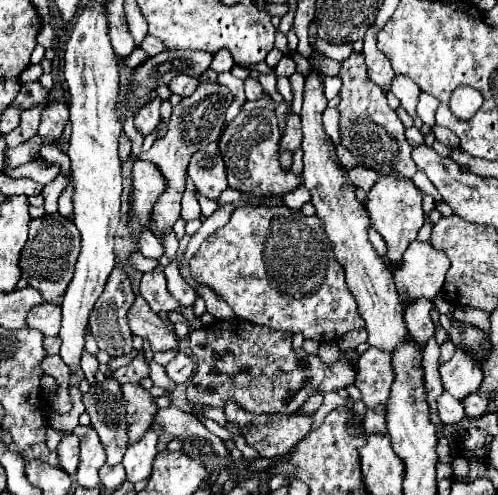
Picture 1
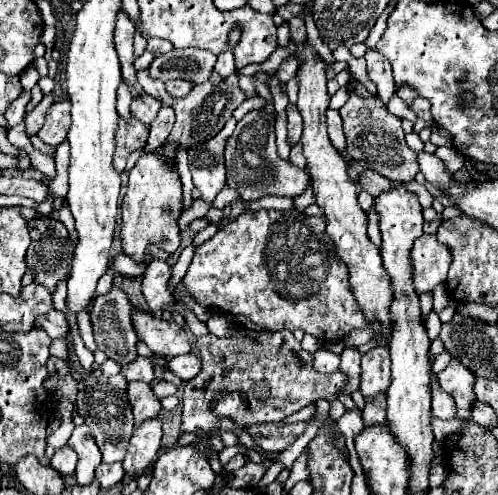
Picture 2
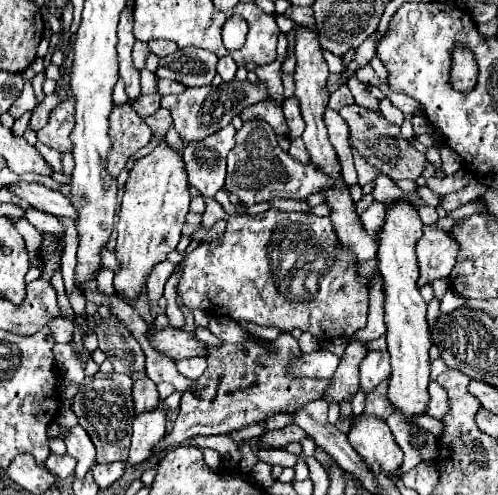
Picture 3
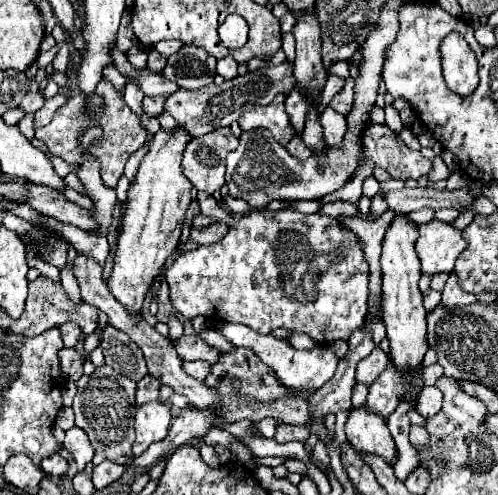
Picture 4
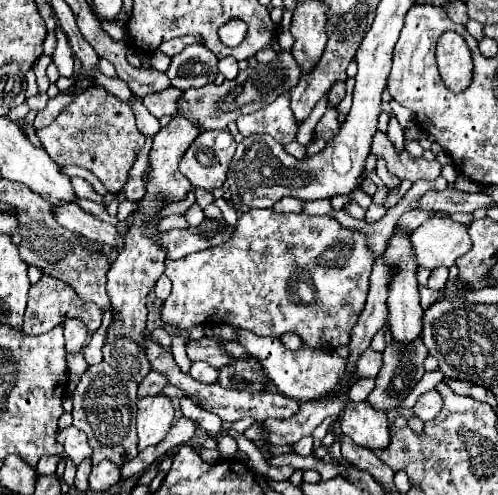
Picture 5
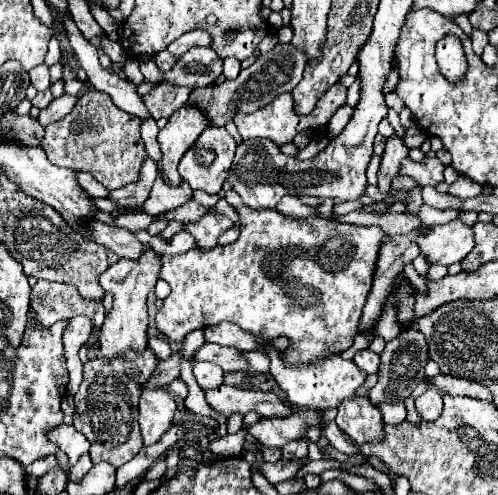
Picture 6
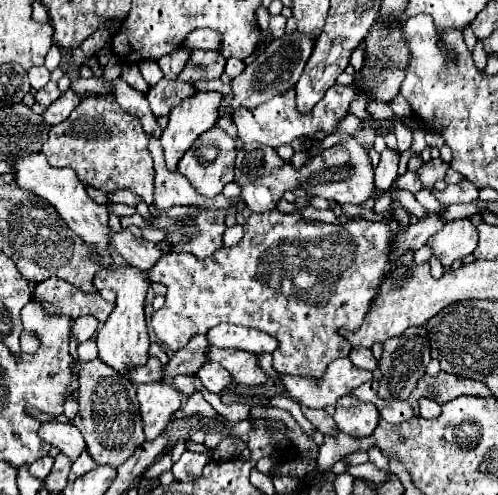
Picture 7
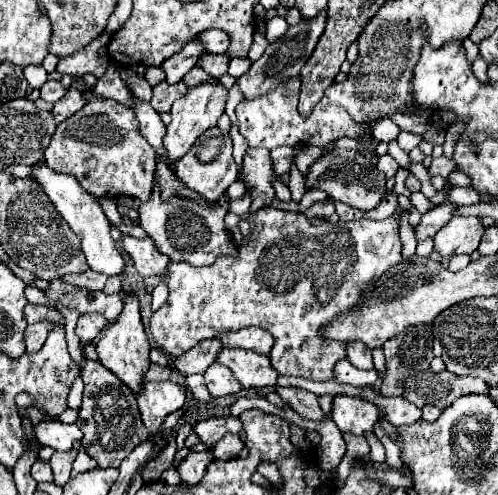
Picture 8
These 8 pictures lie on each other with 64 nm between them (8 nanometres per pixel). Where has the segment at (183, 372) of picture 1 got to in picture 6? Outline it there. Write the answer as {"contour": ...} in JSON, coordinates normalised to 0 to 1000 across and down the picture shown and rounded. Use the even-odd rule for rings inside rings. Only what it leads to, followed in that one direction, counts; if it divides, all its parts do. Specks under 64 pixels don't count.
{"contour":[[[394,731],[390,735],[390,760],[406,788],[414,784],[438,784],[450,772],[450,747],[426,731]]]}

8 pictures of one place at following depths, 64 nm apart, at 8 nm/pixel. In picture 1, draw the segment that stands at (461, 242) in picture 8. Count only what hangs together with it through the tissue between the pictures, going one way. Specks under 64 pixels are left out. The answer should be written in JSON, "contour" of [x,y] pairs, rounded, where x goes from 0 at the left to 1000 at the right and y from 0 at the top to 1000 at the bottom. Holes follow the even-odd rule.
{"contour":[[[831,485],[811,509],[807,533],[791,545],[791,570],[811,610],[839,602],[871,602],[892,574],[904,525],[892,509],[876,505],[863,485]]]}

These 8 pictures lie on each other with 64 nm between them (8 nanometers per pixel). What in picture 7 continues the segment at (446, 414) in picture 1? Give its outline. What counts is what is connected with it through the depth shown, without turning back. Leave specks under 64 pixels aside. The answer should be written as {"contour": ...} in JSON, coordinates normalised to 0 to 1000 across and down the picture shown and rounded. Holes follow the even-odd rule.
{"contour":[[[847,808],[843,812],[843,840],[847,844],[880,844],[884,840],[884,820],[871,808]]]}

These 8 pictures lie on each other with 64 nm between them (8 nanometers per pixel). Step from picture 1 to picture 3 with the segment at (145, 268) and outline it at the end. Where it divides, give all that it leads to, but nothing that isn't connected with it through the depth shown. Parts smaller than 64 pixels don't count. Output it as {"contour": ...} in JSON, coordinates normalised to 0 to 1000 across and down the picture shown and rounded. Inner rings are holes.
{"contour":[[[215,499],[207,501],[203,509],[203,531],[207,541],[217,541],[229,549],[235,549],[241,543],[231,511],[219,507]]]}

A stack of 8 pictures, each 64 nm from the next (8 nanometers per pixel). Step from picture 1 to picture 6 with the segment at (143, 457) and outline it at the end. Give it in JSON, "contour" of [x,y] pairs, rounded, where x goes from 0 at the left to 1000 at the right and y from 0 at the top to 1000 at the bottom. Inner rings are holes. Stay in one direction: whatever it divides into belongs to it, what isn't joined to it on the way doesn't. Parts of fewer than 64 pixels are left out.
{"contour":[[[333,784],[285,788],[281,796],[281,869],[289,885],[289,901],[309,897],[325,885],[325,877],[345,861],[345,844],[353,832],[353,800]]]}

